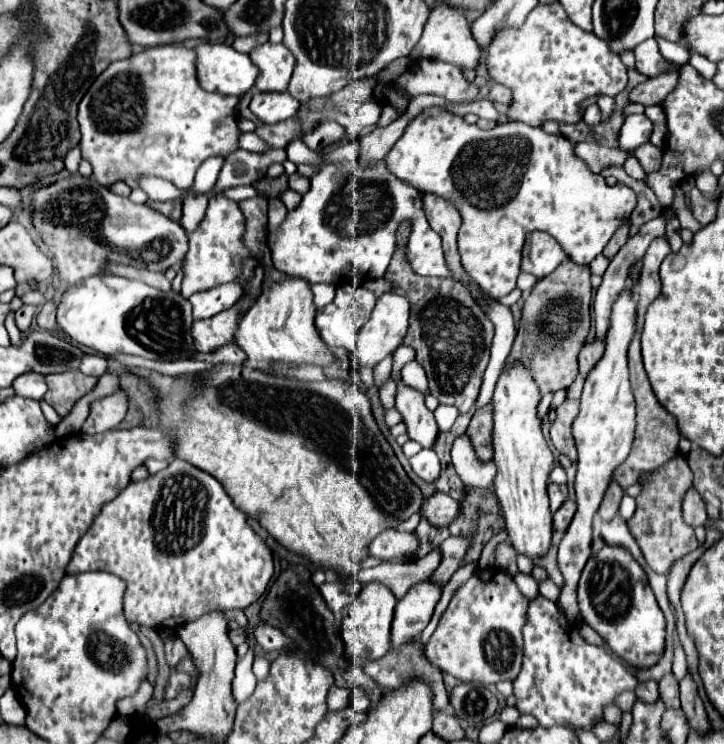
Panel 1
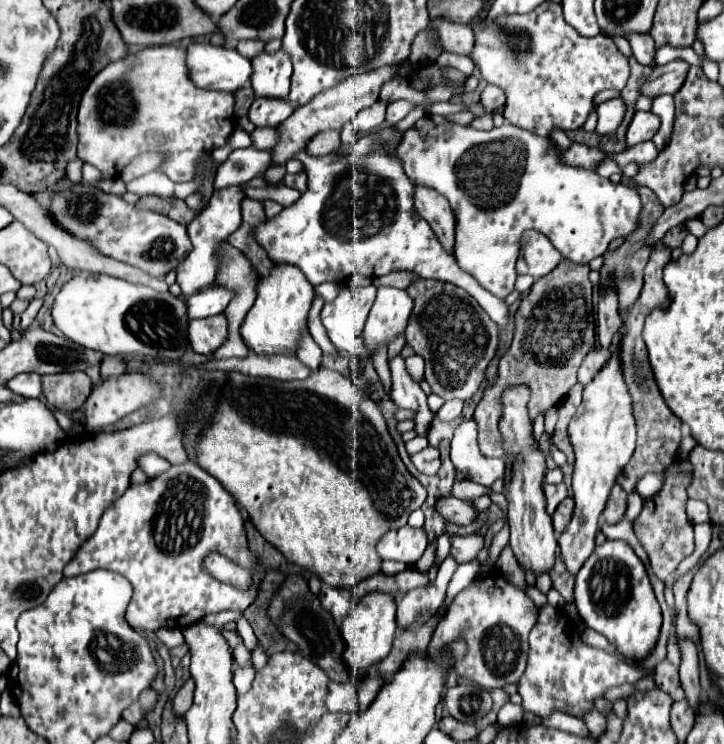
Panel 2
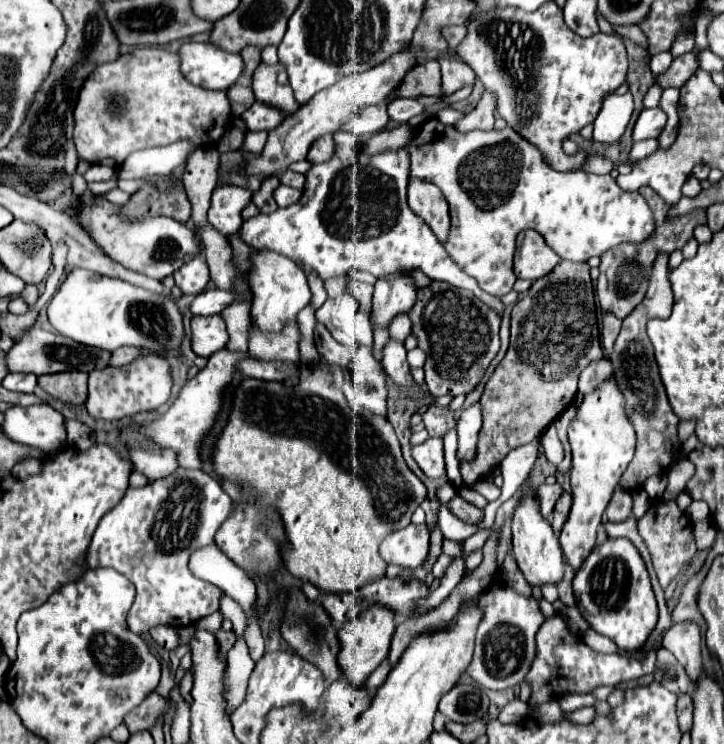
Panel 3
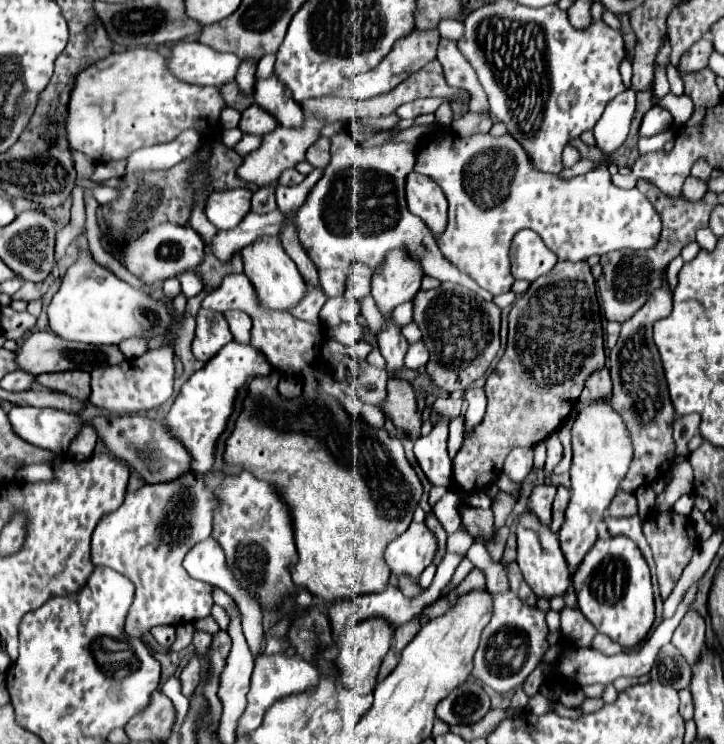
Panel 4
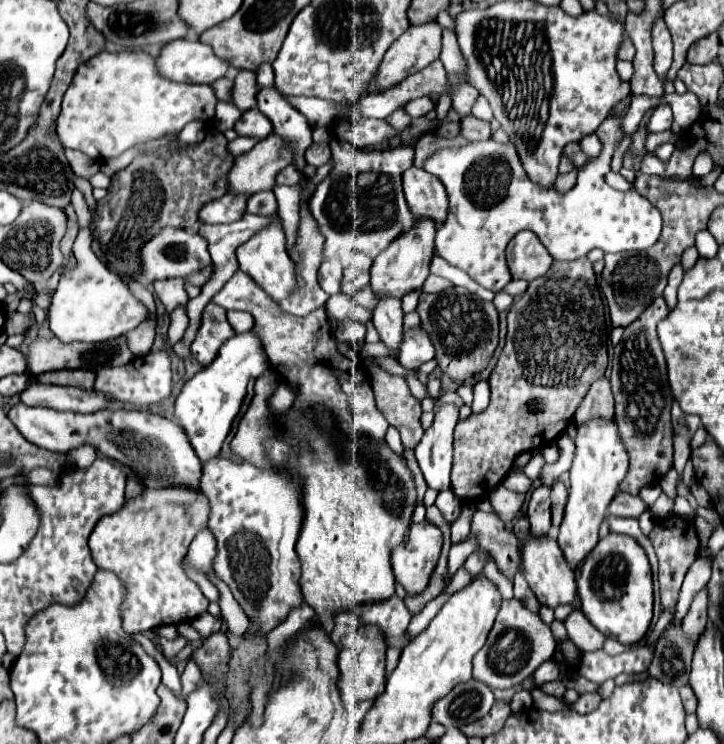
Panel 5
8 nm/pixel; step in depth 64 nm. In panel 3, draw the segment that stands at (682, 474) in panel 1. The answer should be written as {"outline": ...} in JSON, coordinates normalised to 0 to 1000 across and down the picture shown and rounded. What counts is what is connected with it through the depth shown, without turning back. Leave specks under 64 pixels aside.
{"outline":[[[934,669],[928,672],[903,672],[892,691],[881,699],[881,718],[887,720],[890,731],[895,734],[895,742],[901,747],[903,766],[909,772],[909,780],[914,790],[925,785],[925,780],[934,774],[939,761],[953,753],[961,745],[959,734],[959,718],[956,718],[956,702],[948,696],[948,691],[936,683]]]}

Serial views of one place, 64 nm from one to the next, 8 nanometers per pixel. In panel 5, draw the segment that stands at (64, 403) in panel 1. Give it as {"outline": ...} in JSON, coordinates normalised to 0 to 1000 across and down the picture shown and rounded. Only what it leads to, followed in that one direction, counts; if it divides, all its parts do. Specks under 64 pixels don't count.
{"outline":[[[80,497],[80,500],[61,500],[50,505],[55,516],[77,516],[77,519],[102,519],[113,524],[127,524],[130,500],[124,497]]]}

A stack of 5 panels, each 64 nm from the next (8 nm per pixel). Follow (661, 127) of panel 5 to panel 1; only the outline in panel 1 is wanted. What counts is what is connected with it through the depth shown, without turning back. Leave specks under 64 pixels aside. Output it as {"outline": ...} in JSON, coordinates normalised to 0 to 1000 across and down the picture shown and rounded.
{"outline":[[[873,153],[862,161],[856,180],[854,180],[854,196],[862,204],[873,204],[890,191],[895,191],[901,180],[901,164],[890,153]]]}

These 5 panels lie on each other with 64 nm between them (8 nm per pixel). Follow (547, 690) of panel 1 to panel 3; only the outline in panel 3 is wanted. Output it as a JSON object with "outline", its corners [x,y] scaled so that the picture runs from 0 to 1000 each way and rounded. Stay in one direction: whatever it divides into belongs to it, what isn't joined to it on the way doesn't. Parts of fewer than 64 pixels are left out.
{"outline":[[[765,825],[754,831],[746,847],[740,849],[740,882],[724,911],[724,917],[735,927],[729,949],[746,949],[779,933],[818,933],[829,922],[848,922],[856,917],[870,917],[873,911],[901,906],[903,890],[906,890],[903,876],[898,876],[890,887],[881,887],[878,882],[862,882],[856,876],[848,876],[848,879],[823,876],[815,868],[809,868],[804,858],[796,855],[782,841],[773,825]]]}

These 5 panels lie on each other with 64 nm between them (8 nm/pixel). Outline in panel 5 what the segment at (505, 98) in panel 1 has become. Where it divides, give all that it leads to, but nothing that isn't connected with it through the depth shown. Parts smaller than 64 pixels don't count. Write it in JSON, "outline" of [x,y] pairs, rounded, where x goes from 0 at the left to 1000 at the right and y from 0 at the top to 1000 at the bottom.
{"outline":[[[644,156],[635,161],[635,183],[644,188],[674,188],[677,185],[677,164],[660,161],[655,156]]]}

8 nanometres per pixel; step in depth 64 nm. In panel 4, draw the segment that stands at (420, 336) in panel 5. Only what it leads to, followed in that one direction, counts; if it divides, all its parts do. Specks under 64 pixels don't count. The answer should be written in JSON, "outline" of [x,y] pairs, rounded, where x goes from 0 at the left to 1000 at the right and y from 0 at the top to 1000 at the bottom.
{"outline":[[[577,460],[577,462],[569,462],[561,473],[561,495],[566,497],[575,497],[580,492],[586,492],[591,487],[591,470],[586,468],[586,460]]]}

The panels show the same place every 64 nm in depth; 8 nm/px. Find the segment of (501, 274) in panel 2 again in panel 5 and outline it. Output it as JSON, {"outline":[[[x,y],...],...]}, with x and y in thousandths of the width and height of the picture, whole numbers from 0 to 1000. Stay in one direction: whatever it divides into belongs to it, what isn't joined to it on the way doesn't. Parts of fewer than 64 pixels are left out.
{"outline":[[[873,129],[859,132],[826,169],[822,179],[831,192],[829,210],[807,220],[796,247],[785,258],[735,245],[704,191],[691,194],[677,185],[597,204],[586,215],[583,228],[599,234],[613,247],[622,269],[619,293],[602,312],[602,339],[663,384],[693,392],[707,376],[699,355],[699,331],[718,309],[735,309],[768,349],[809,347],[820,333],[831,339],[862,339],[903,331],[914,309],[912,285],[878,255],[856,258],[834,242],[844,228],[848,202],[865,185],[859,161],[870,134]]]}

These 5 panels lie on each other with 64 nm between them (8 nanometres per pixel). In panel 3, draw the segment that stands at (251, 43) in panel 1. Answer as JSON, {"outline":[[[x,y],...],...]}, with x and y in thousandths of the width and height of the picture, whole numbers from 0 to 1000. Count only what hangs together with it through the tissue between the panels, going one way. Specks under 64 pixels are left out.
{"outline":[[[340,62],[340,65],[334,65],[334,70],[331,70],[331,75],[337,78],[337,83],[343,86],[343,91],[340,91],[340,105],[345,105],[345,99],[351,97],[351,91],[354,91],[354,86],[359,83],[359,65],[356,62]]]}

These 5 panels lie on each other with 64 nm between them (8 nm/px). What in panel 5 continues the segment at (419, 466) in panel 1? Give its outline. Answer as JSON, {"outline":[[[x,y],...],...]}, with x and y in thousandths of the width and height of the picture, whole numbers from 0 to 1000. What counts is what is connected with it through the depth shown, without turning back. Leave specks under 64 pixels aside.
{"outline":[[[613,543],[599,559],[599,570],[586,581],[583,591],[572,602],[577,626],[588,642],[591,656],[622,659],[624,591],[630,567],[633,548]]]}

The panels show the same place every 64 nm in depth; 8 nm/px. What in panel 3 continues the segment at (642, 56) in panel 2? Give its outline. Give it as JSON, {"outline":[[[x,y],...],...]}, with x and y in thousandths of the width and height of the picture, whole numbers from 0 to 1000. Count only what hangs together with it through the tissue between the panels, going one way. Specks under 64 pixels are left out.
{"outline":[[[845,35],[848,42],[856,46],[856,48],[862,48],[862,51],[867,51],[870,56],[876,56],[878,62],[884,62],[884,65],[890,65],[890,67],[895,67],[895,51],[892,51],[892,46],[884,40],[881,35]]]}

